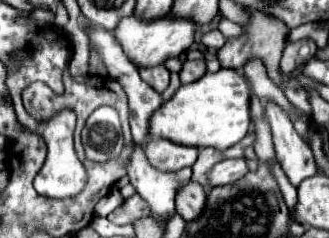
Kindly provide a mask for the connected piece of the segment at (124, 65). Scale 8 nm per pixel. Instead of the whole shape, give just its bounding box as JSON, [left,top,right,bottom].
[87,24,163,144]

